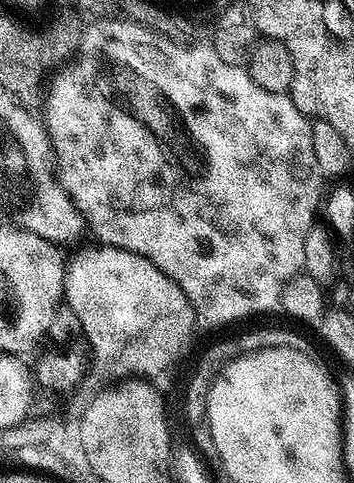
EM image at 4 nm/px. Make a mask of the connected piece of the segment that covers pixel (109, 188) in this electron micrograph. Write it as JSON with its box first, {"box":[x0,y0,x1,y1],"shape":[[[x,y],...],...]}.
{"box":[44,16,324,326],"shape":[[[122,16],[98,20],[93,24],[95,26],[85,27],[84,53],[74,60],[79,62],[71,61],[53,75],[44,102],[44,125],[54,148],[62,186],[69,192],[74,207],[81,212],[89,233],[91,230],[101,245],[126,249],[150,260],[160,272],[166,273],[180,286],[202,322],[211,322],[214,326],[226,326],[229,322],[238,324],[242,322],[239,314],[247,314],[249,319],[253,319],[265,310],[277,307],[288,283],[306,269],[304,242],[308,240],[308,232],[316,224],[317,218],[314,217],[317,214],[319,217],[324,202],[324,176],[320,172],[320,164],[316,164],[312,148],[311,119],[296,108],[289,94],[264,92],[264,88],[252,80],[245,65],[227,64],[220,60],[213,45],[179,44]]]}

